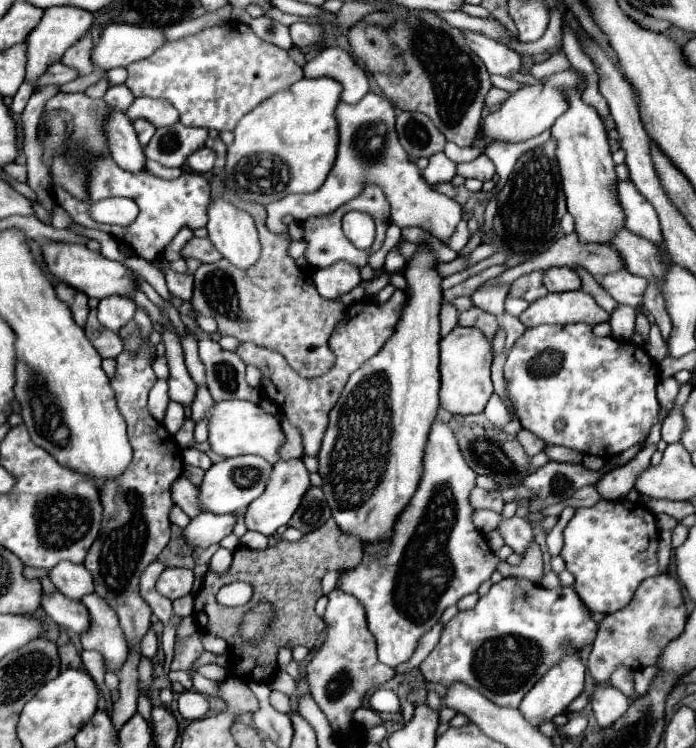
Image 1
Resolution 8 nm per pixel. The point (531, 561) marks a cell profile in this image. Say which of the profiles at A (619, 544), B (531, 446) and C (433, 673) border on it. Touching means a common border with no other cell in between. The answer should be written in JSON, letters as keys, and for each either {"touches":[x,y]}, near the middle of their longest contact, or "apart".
{"A":"apart","B":"apart","C":{"touches":[524,577]}}

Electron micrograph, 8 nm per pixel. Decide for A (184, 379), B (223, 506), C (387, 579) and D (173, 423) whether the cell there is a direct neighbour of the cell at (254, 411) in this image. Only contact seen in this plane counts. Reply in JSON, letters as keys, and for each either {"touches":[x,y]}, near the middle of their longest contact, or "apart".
{"A":"apart","B":{"touches":[251,454]},"C":"apart","D":"apart"}

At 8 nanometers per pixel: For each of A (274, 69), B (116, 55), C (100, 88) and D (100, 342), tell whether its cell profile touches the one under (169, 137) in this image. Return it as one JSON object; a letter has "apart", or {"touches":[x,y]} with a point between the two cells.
{"A":{"touches":[192,126]},"B":"apart","C":"apart","D":"apart"}

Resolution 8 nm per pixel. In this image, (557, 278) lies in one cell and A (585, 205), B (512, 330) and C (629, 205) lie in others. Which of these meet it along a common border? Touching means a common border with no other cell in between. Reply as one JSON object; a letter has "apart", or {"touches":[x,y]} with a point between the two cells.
{"A":"apart","B":"apart","C":"apart"}

